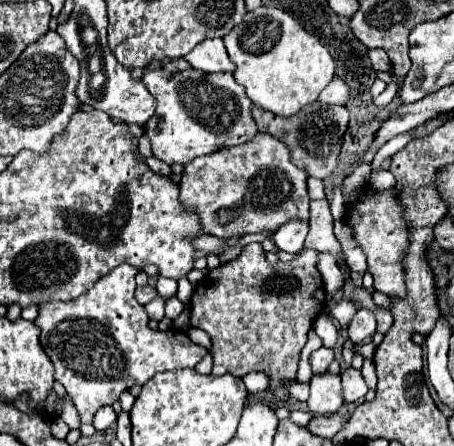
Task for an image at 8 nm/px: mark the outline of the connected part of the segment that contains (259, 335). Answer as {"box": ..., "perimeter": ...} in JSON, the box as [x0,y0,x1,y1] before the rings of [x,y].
{"box":[191,243,327,399],"perimeter":[[[249,243],[249,245],[243,247],[243,251],[241,251],[241,255],[237,259],[229,261],[227,265],[219,265],[217,269],[209,271],[207,277],[203,277],[203,281],[201,281],[203,283],[203,293],[199,295],[199,287],[197,287],[197,291],[193,291],[193,297],[191,297],[191,327],[199,327],[199,329],[207,331],[209,337],[211,337],[211,343],[213,343],[211,355],[213,355],[213,361],[215,361],[213,363],[213,371],[211,371],[213,375],[225,375],[225,373],[229,373],[233,377],[243,377],[243,375],[247,375],[251,371],[263,371],[263,373],[267,373],[271,377],[271,391],[279,399],[287,399],[289,397],[289,393],[283,389],[283,379],[287,379],[287,381],[293,381],[295,379],[295,375],[297,375],[297,363],[299,363],[299,353],[301,353],[301,349],[303,349],[303,345],[307,341],[307,331],[313,327],[315,319],[327,307],[327,293],[325,293],[325,287],[321,283],[321,273],[317,271],[317,255],[319,255],[317,251],[305,251],[303,249],[291,261],[285,261],[285,263],[283,261],[269,263],[267,261],[267,253],[261,247],[261,243]]]}

